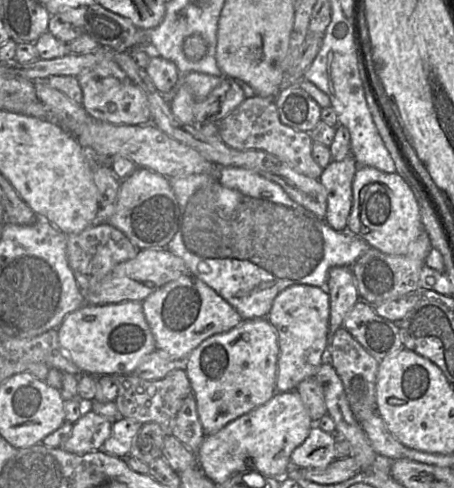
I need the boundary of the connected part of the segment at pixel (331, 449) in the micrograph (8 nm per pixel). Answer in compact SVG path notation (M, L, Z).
M313 425L306 440L292 452L292 467L326 468L336 459L336 439L336 434L326 433L317 425Z

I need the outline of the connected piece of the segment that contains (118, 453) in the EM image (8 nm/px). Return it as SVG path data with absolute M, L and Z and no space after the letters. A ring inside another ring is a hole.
M119 418L114 421L109 437L105 440L102 450L118 458L126 458L132 447L133 439L142 424L130 418Z

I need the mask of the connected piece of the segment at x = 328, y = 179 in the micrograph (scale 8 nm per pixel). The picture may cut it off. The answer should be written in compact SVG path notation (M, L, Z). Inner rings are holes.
M352 154L341 161L331 161L319 178L326 191L325 222L336 231L346 231L352 207L352 183L358 164Z

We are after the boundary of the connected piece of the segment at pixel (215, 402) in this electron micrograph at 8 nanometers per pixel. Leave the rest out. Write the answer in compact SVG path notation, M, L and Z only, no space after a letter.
M267 318L244 320L228 332L205 339L182 367L191 383L205 436L267 403L276 393L280 347L277 331Z

